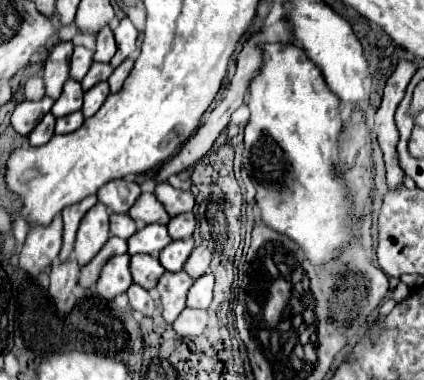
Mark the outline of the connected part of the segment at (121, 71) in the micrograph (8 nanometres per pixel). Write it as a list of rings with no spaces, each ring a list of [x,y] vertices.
[[[126,58],[126,60],[112,72],[112,76],[108,78],[108,84],[110,84],[110,90],[112,90],[112,92],[118,92],[118,90],[122,88],[122,84],[124,84],[124,80],[128,78],[132,66],[134,66],[134,58]]]

